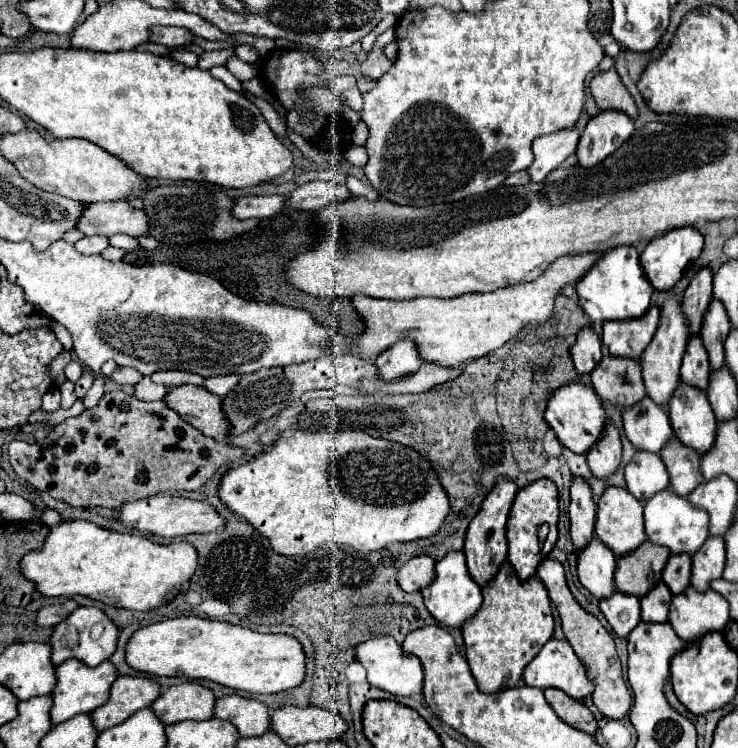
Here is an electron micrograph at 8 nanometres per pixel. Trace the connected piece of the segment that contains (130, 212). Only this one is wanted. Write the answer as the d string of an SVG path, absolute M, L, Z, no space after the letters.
M97 203L85 207L85 217L77 223L77 229L85 235L117 235L149 237L149 217L131 207L129 203Z

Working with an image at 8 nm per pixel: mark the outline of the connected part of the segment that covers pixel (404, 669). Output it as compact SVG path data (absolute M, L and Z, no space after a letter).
M377 637L369 639L355 649L357 661L367 669L367 681L373 687L379 687L395 697L411 697L415 693L421 693L423 689L423 667L421 661L409 653L405 653L393 637Z

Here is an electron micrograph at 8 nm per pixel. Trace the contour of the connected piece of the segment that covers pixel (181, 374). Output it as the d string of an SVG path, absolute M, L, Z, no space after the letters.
M157 371L155 375L151 375L153 383L161 383L167 387L179 387L179 385L203 385L205 377L195 375L195 373L187 373L187 371Z

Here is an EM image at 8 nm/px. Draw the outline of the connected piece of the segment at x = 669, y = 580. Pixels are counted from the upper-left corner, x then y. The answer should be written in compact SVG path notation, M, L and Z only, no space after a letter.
M669 557L669 565L663 573L663 583L673 595L683 593L691 585L691 559L689 557Z

